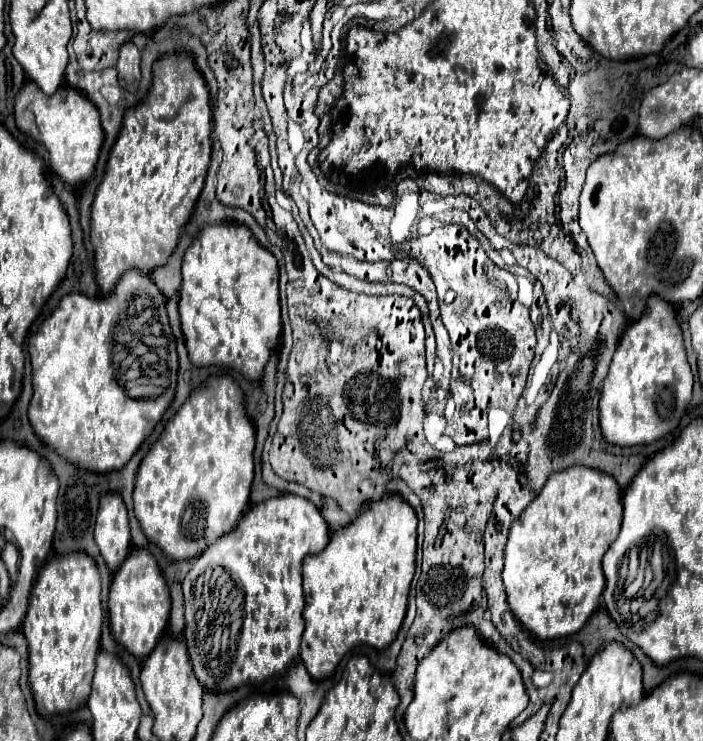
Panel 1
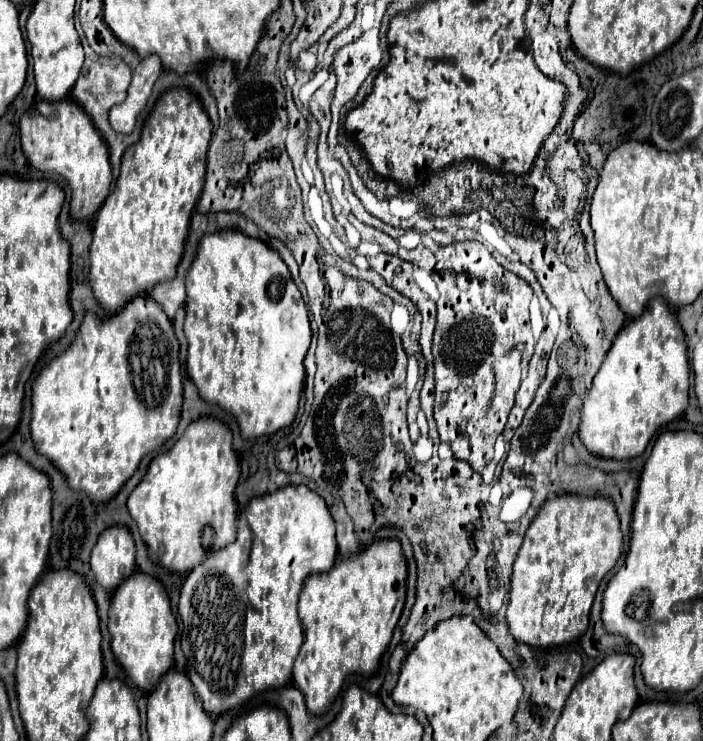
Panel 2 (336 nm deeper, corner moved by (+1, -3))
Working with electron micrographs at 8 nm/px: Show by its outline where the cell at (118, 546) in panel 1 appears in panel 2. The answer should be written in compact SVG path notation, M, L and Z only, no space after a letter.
M122 525L108 527L100 533L96 547L90 555L90 569L94 579L112 593L124 579L134 573L134 539Z

